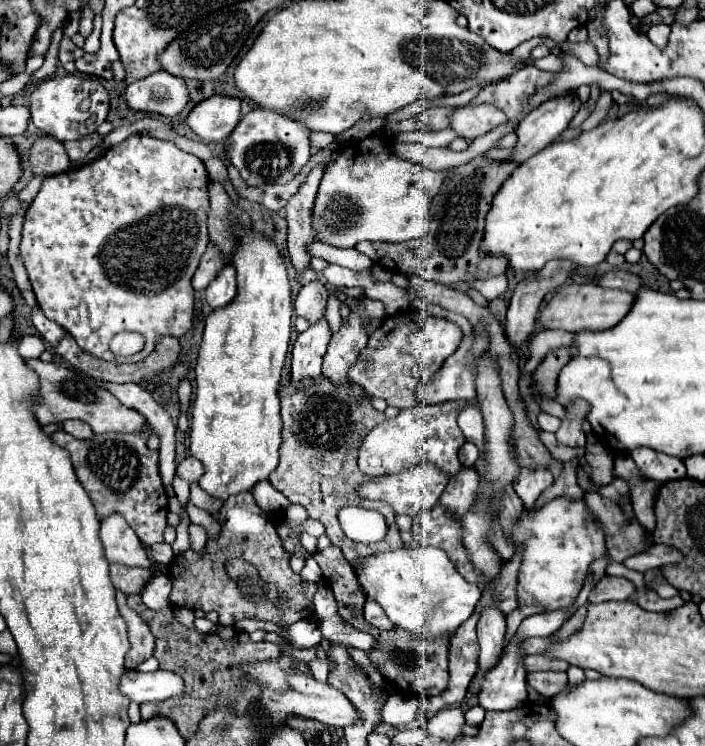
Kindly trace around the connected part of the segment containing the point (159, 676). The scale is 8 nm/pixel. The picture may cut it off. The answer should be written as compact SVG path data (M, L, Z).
M127 671L121 679L121 691L135 703L165 701L169 697L181 697L185 691L185 681L175 671Z

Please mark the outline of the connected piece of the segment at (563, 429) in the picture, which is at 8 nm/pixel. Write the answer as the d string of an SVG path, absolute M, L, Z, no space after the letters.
M575 403L575 407L567 409L567 419L563 419L557 435L557 441L567 447L585 447L585 435L581 431L583 411L587 411L587 403Z

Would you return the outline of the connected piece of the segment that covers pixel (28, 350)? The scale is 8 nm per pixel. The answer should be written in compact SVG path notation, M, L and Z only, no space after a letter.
M19 335L15 339L17 343L17 351L23 359L31 359L31 357L39 357L45 351L43 339L39 335Z

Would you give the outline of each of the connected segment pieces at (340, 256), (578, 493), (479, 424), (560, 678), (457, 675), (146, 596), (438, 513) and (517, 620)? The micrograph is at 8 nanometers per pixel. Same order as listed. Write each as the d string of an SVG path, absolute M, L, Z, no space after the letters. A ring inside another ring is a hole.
M313 241L311 245L307 245L307 253L311 257L321 257L329 263L343 265L343 267L349 267L349 269L355 269L355 271L363 271L363 269L373 267L373 261L369 257L361 255L355 249L335 249L335 247L323 245L319 241Z
M569 461L567 467L563 467L563 471L559 473L557 481L537 499L536 509L547 505L549 501L553 501L555 497L565 497L565 499L571 499L571 501L577 501L577 499L583 499L583 491L581 487L577 485L577 475L575 475L575 467L577 467L577 461Z
M463 407L459 411L457 423L467 441L475 443L479 451L483 451L483 417L479 415L477 407Z
M537 671L537 673L527 673L527 685L533 687L539 695L551 697L563 683L567 681L567 675L563 671Z
M483 599L479 601L475 615L457 629L449 647L449 683L441 693L447 705L459 705L465 699L467 687L479 671L479 641L475 637L479 607L483 607Z
M157 575L151 579L151 583L147 583L147 591L143 591L141 599L149 609L163 611L173 609L169 595L171 595L171 579L167 575Z
M441 505L433 507L431 511L421 511L417 517L412 518L413 547L443 549L457 567L457 571L467 581L479 583L479 575L475 575L475 569L471 567L471 563L467 563L467 555L463 555L463 545L459 543L459 531L461 531L461 523L455 521L449 513L445 513ZM415 541L419 545L428 546L415 545Z
M529 605L529 607L517 607L515 611L511 611L509 615L507 615L507 633L505 633L505 639L503 639L503 645L507 645L509 643L509 639L515 635L515 631L517 631L517 627L521 625L521 621L525 619L525 617L529 617L529 615L535 615L535 613L543 613L545 609L543 607L533 607L533 605Z

